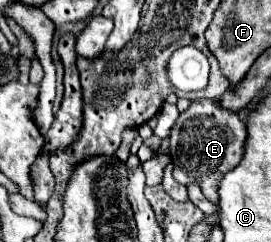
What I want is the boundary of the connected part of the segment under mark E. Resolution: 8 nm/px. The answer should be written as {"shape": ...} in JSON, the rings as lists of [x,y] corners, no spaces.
{"shape":[[[193,100],[191,106],[179,114],[171,136],[169,136],[169,154],[173,160],[173,178],[179,184],[199,184],[207,200],[217,202],[217,186],[225,172],[229,172],[243,154],[243,144],[247,138],[245,124],[239,114],[223,108],[217,100]]]}

